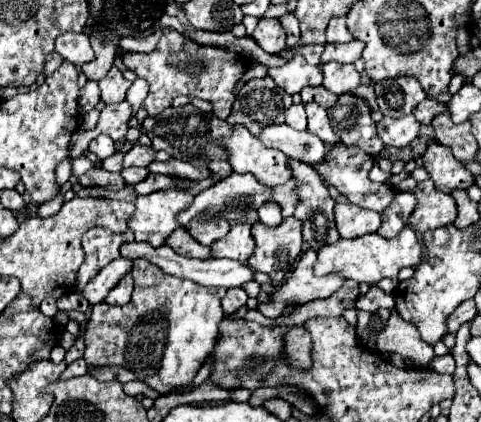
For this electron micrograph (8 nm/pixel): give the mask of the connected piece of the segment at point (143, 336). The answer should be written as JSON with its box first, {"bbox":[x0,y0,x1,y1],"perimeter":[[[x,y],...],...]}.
{"bbox":[84,259,226,395],"perimeter":[[[136,259],[132,267],[134,277],[134,293],[128,305],[112,307],[112,305],[94,305],[90,311],[90,319],[84,331],[86,353],[84,361],[88,365],[120,365],[130,369],[138,381],[146,383],[160,395],[170,395],[174,389],[186,387],[194,381],[194,375],[204,365],[208,355],[214,351],[218,339],[218,323],[224,319],[224,311],[220,299],[226,295],[224,287],[202,287],[198,283],[176,279],[172,275],[164,275],[152,263],[144,263],[144,259]]]}

